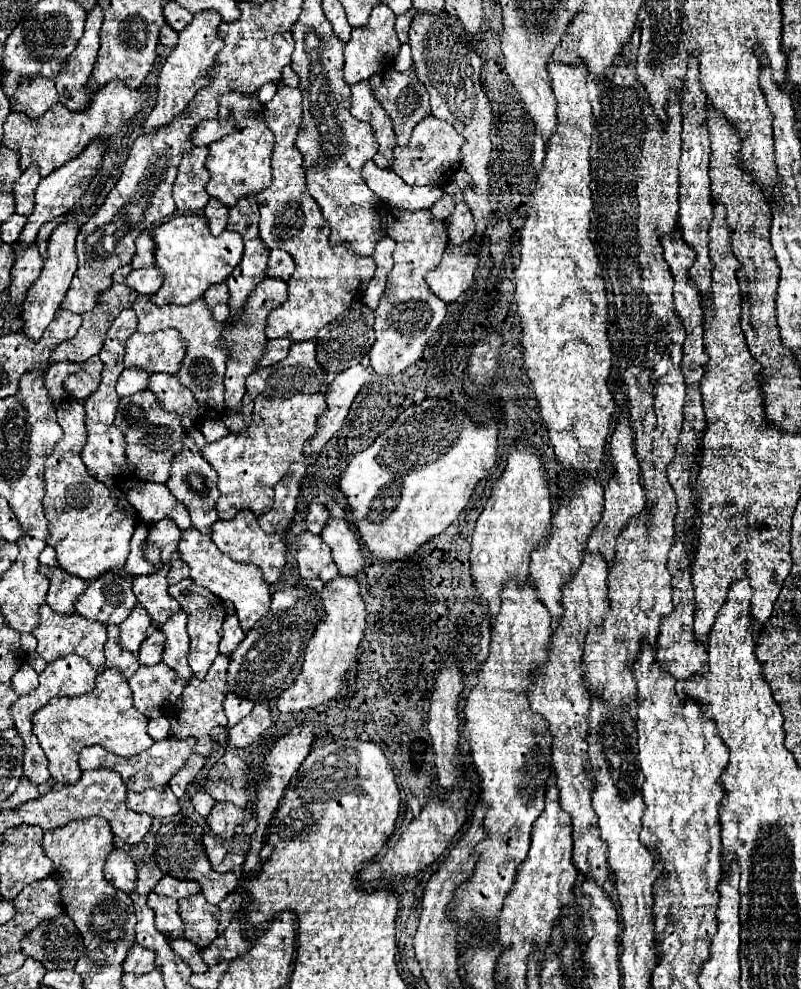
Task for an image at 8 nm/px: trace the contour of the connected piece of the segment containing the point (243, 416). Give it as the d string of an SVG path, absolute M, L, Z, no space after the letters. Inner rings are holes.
M311 340L297 342L297 344L291 346L285 360L281 360L279 364L267 366L267 368L259 368L247 378L247 396L243 396L243 408L239 412L227 410L227 422L225 424L231 432L243 430L251 422L251 402L259 394L263 394L263 396L293 396L293 394L299 394L299 392L307 392L307 394L321 392L323 380L325 380L325 372L319 366L319 362L315 360L315 342L311 342ZM235 418L239 418L241 422L235 422Z

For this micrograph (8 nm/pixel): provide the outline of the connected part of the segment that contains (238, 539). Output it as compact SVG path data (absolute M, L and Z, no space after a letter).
M243 510L243 512L237 512L237 516L233 520L217 520L213 524L211 540L231 560L235 560L235 562L249 562L249 564L259 566L263 570L263 578L267 580L267 584L273 584L273 582L279 580L281 570L285 566L285 558L287 558L287 542L285 542L285 536L265 534L259 528L257 516L253 512Z

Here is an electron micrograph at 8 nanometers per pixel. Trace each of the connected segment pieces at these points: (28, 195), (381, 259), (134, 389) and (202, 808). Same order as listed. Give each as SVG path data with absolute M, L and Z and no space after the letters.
M33 164L29 166L21 178L15 182L13 188L13 198L15 198L15 212L17 214L25 214L29 216L33 212L35 206L35 188L39 184L41 176L39 176L39 166Z
M389 236L379 240L375 246L375 252L373 252L375 264L377 266L393 266L393 248L395 248L395 242Z
M141 368L123 370L123 374L117 380L117 394L123 398L123 396L143 392L147 388L147 378L149 378L149 374L143 372Z
M197 792L191 802L193 802L195 810L197 810L203 818L209 816L209 812L211 812L211 808L213 808L213 804L215 804L215 800L213 800L207 792Z

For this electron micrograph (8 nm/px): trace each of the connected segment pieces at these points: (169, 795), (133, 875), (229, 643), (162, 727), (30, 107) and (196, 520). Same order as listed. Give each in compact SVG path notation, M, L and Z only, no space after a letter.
M169 786L149 788L145 792L129 792L127 806L133 812L149 814L151 818L169 818L179 812L179 802Z
M113 850L105 862L105 880L123 892L133 892L137 882L137 866L127 850Z
M235 614L227 616L223 622L223 638L219 644L219 654L231 656L231 652L239 646L239 642L245 638L245 632L239 626L239 620Z
M159 716L155 720L149 720L149 724L147 724L147 732L149 732L149 736L155 742L167 738L167 730L169 730L169 720L165 716Z
M43 76L19 80L19 88L13 98L9 98L13 112L23 112L29 118L43 116L53 104L59 102L55 82Z
M185 434L183 438L183 448L181 452L177 452L171 460L171 468L169 468L169 480L165 482L165 486L169 488L169 492L185 504L189 516L191 516L191 524L195 530L203 532L203 534L211 534L209 528L211 524L219 518L217 516L217 510L215 510L215 504L217 504L217 498L219 498L219 490L217 490L217 474L215 470L211 468L209 462L203 460L203 456L199 454L199 448L197 444Z

